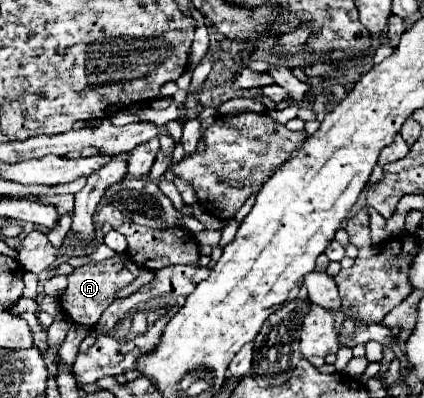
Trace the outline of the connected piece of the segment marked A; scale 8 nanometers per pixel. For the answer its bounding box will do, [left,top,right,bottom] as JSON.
[59,257,135,327]

